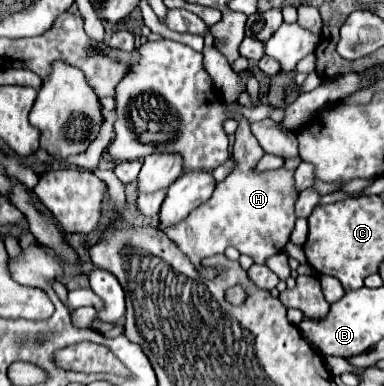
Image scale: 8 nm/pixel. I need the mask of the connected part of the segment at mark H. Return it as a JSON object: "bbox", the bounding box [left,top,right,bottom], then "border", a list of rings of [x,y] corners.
{"bbox":[154,100,296,264],"border":[[[224,100],[224,104],[228,106],[226,110],[230,114],[234,110],[236,116],[232,116],[232,118],[238,122],[236,142],[234,142],[234,152],[232,152],[232,158],[236,160],[236,168],[222,182],[218,182],[218,188],[214,190],[214,196],[206,204],[202,204],[194,212],[190,212],[188,218],[184,218],[182,222],[178,222],[170,228],[160,226],[160,224],[156,224],[154,228],[164,232],[170,240],[174,240],[182,248],[182,252],[186,252],[186,256],[190,256],[190,260],[194,260],[194,264],[198,264],[202,258],[224,252],[228,246],[234,246],[234,248],[240,250],[240,254],[248,254],[254,262],[264,264],[264,260],[268,256],[278,254],[278,252],[284,250],[286,242],[290,240],[290,232],[294,228],[294,222],[296,222],[296,214],[294,214],[294,200],[296,200],[294,172],[278,168],[278,170],[268,170],[268,172],[256,174],[254,166],[262,158],[262,148],[260,148],[258,140],[254,138],[254,134],[250,132],[250,122],[244,116],[240,116],[240,112],[238,112],[240,104],[238,102],[228,102],[228,100]]]}

